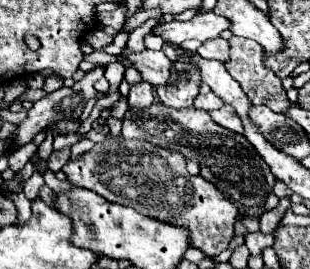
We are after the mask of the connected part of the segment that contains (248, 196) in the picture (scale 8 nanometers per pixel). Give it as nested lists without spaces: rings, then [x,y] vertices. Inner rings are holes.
[[[153,103],[147,109],[127,109],[123,117],[123,137],[125,139],[149,139],[151,143],[181,151],[187,159],[199,161],[203,165],[203,177],[211,181],[219,191],[229,195],[233,203],[243,207],[261,207],[267,195],[273,191],[275,175],[269,165],[257,155],[253,145],[243,135],[233,135],[223,127],[217,127],[209,119],[207,111],[189,107],[173,109],[163,103]]]

